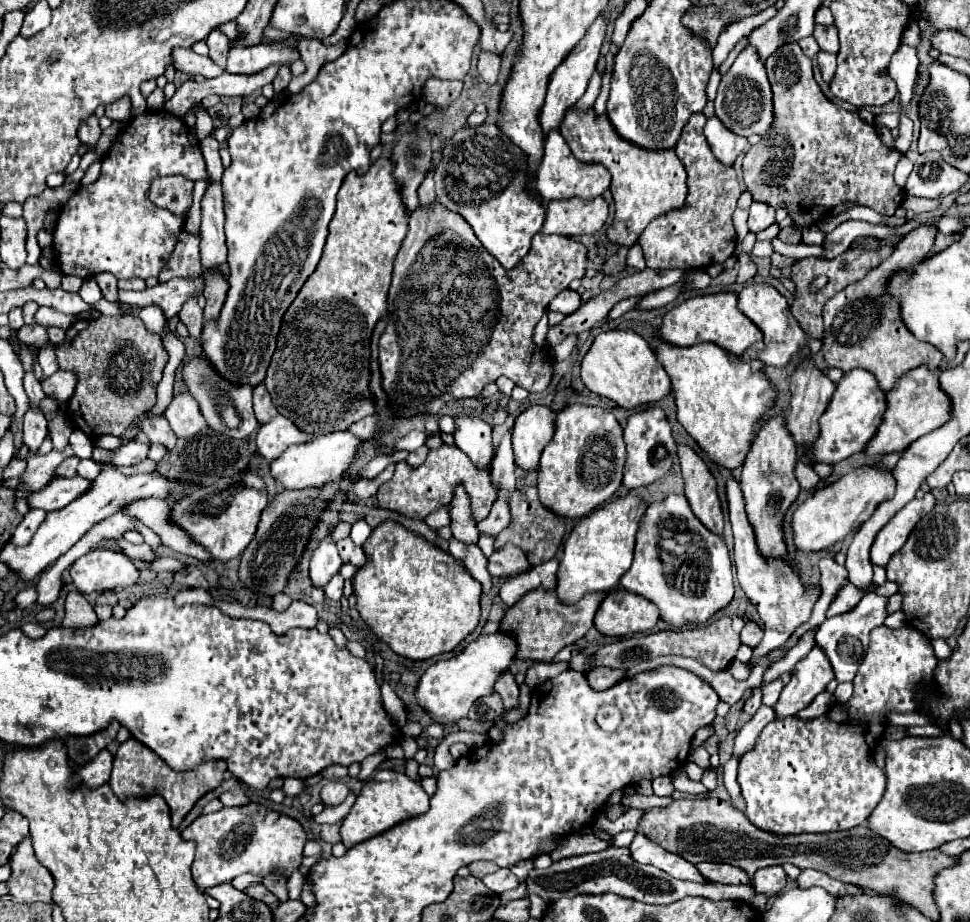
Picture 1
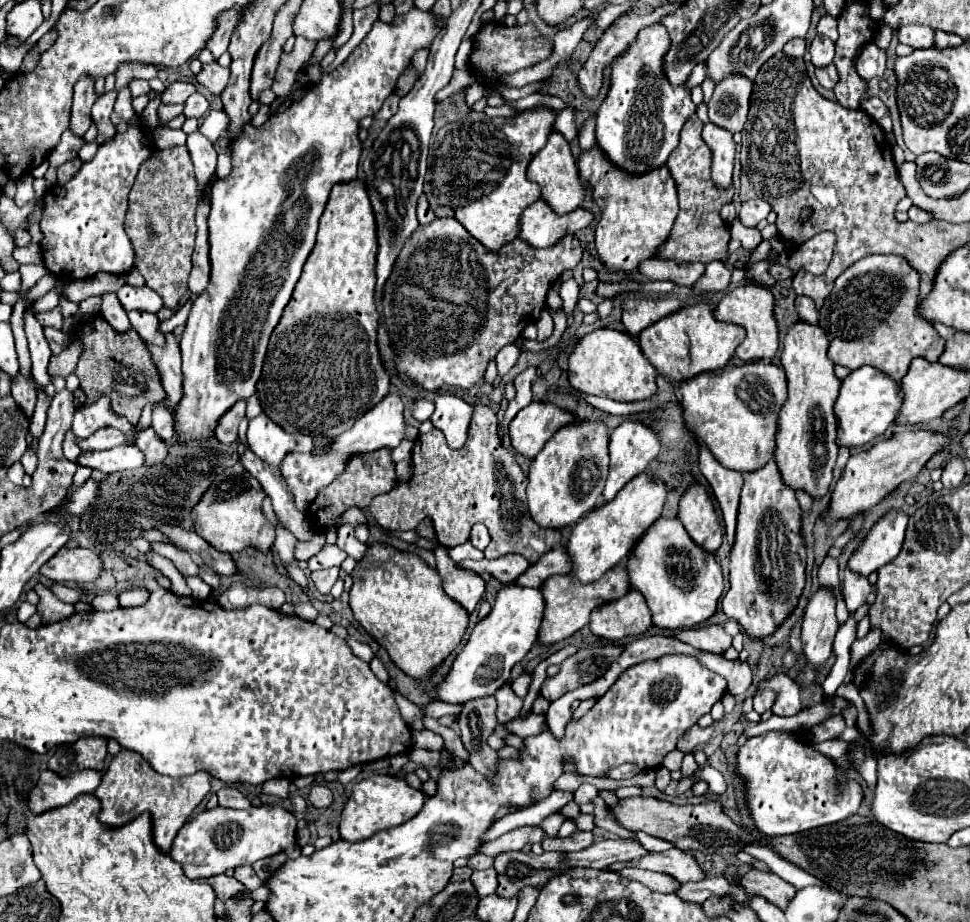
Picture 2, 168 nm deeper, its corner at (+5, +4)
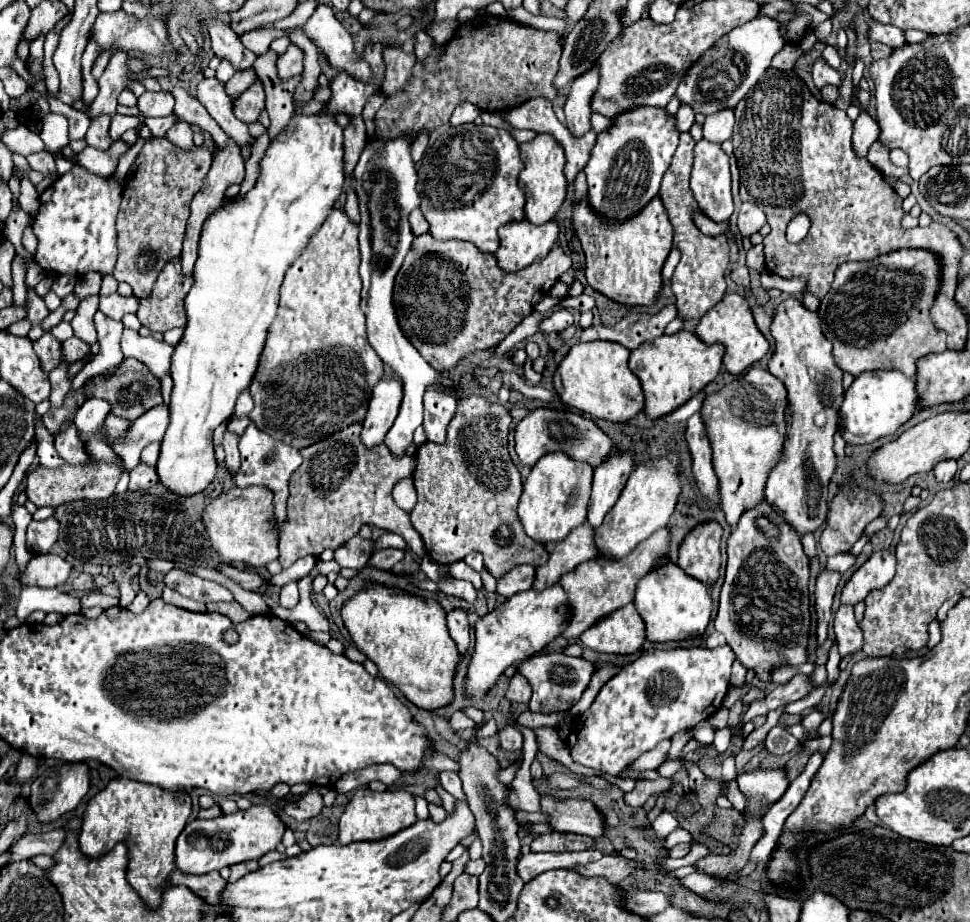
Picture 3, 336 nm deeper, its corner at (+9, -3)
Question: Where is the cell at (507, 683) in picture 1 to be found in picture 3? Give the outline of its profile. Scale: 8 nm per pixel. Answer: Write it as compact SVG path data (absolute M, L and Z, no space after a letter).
M509 725L503 731L499 731L499 743L501 743L501 749L505 751L521 751L523 735L519 733L519 729Z

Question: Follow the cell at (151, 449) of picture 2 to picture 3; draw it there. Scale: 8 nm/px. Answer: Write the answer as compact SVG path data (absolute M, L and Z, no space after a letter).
M139 463L131 471L131 479L129 479L129 489L127 491L149 491L153 485L157 485L155 467Z

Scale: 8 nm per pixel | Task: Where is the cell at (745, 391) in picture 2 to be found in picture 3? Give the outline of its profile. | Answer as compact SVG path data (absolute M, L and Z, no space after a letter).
M751 367L747 371L747 381L739 379L739 391L731 391L729 387L707 395L701 415L711 439L713 447L713 469L719 479L719 497L721 497L721 507L725 511L727 523L731 527L737 525L739 517L757 507L761 499L765 497L763 489L767 483L767 477L771 469L783 459L783 441L785 441L785 431L787 431L787 421L785 421L785 409L787 409L787 389L781 379L773 377L765 369Z

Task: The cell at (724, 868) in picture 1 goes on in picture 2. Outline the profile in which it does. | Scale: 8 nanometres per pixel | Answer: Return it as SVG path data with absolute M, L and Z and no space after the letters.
M671 848L667 852L653 852L649 854L649 858L643 858L641 862L617 862L609 866L609 870L621 870L621 866L637 866L653 872L663 872L677 878L679 882L699 882L707 878L707 872L697 864L695 856L685 854L677 848Z

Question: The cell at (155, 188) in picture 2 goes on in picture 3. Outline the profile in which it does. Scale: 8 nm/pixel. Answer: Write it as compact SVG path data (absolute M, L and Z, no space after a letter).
M165 137L145 141L141 153L135 157L125 177L123 201L117 213L119 257L113 269L113 277L129 283L135 297L149 295L163 265L173 257L179 257L189 219L189 205L201 189L209 167L211 151L207 147L179 149Z

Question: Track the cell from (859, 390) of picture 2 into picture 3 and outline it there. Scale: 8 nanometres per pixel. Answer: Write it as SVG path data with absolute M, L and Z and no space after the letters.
M897 369L865 371L857 375L853 385L845 391L845 401L841 405L843 437L847 443L853 443L853 445L873 443L879 437L893 435L919 409L921 409L919 393L913 377L905 377Z

